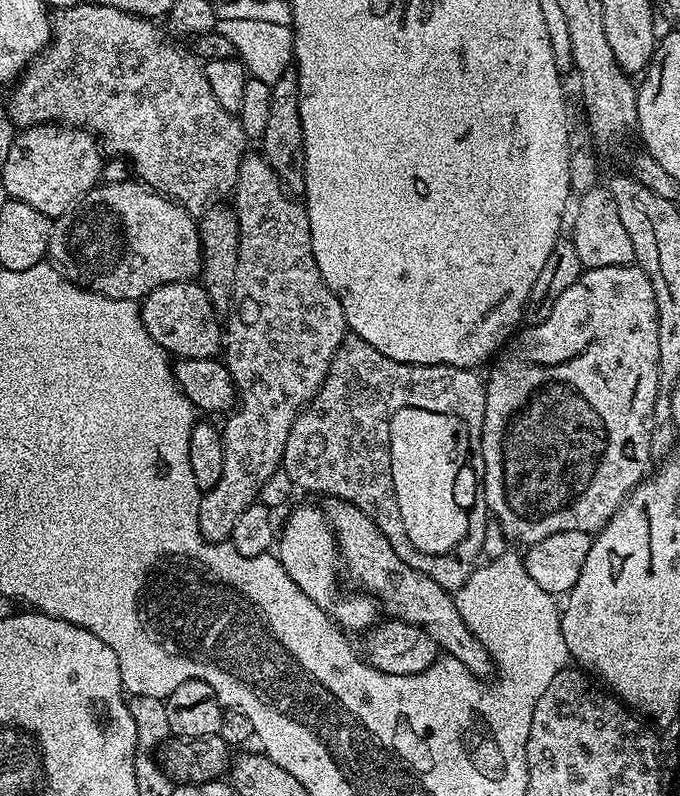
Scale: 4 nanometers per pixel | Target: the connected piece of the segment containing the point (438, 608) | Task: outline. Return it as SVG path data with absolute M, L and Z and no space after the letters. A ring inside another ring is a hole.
M333 499L329 504L332 505L326 508L326 515L328 523L332 526L332 533L336 535L336 547L340 549L343 567L348 567L349 574L360 583L357 585L369 596L375 598L379 607L383 611L384 608L388 611L389 617L405 620L422 630L426 630L426 634L430 634L432 641L447 655L458 658L458 662L462 662L466 666L466 670L470 670L470 674L481 678L491 677L494 672L492 656L486 650L486 646L482 646L480 639L470 630L470 626L466 626L462 614L458 614L455 595L449 589L438 586L438 582L434 582L429 576L419 572L418 569L411 568L409 564L402 562L402 558L398 558L398 554L392 549L390 542L382 534L379 526L373 522L372 517L367 516L358 506L337 499Z

